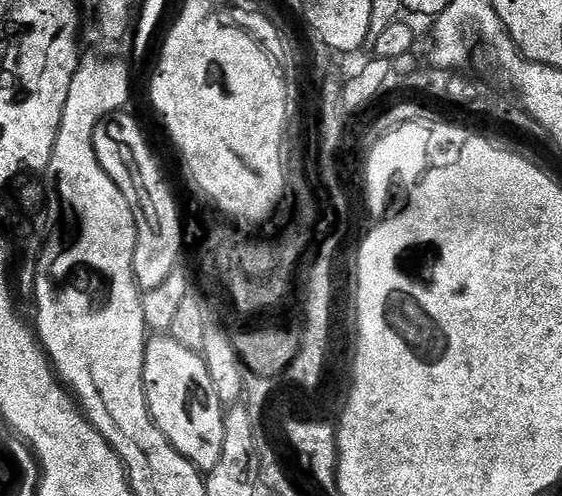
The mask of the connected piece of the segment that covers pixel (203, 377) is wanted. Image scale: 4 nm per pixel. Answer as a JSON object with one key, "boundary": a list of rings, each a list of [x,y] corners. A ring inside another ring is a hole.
{"boundary":[[[156,334],[147,345],[143,384],[151,416],[155,418],[155,424],[163,430],[168,441],[182,455],[186,455],[196,467],[207,473],[212,472],[222,457],[222,447],[226,435],[226,418],[225,412],[223,413],[225,404],[218,396],[204,356],[198,350],[187,348],[181,342],[173,339],[170,334]]]}

